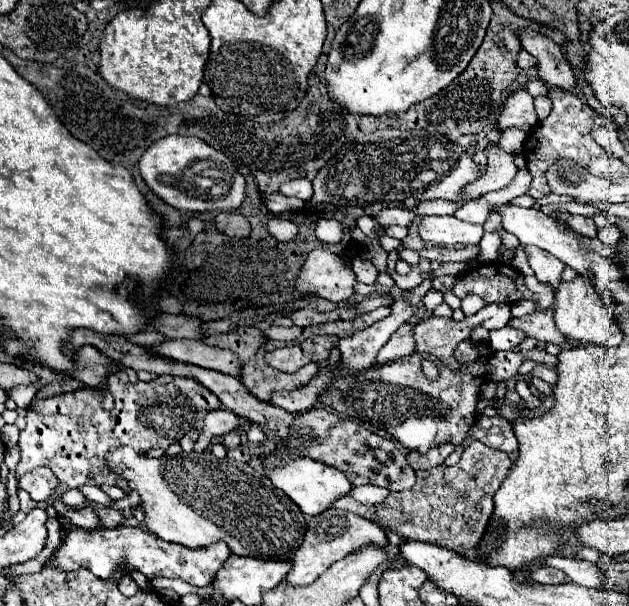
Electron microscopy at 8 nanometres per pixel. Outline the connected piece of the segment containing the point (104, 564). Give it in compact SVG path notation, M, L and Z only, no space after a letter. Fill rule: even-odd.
M116 527L116 529L102 529L102 531L84 531L76 529L68 539L62 543L62 547L54 553L52 563L56 567L64 569L90 569L96 577L108 579L114 575L114 571L124 567L124 575L128 575L132 569L140 569L148 579L154 577L178 577L190 585L206 587L218 573L218 569L224 565L224 561L230 557L230 549L226 543L218 541L208 547L182 547L176 543L162 541L160 537L140 529L140 527Z

